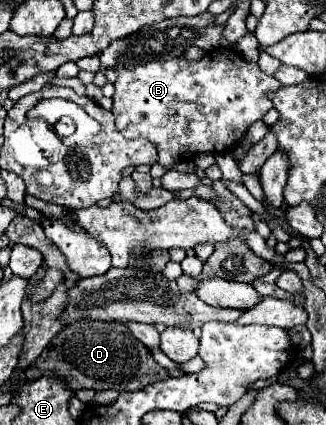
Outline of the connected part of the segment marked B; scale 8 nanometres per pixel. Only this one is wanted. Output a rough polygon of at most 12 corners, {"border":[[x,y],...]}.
{"border":[[233,48],[117,68],[113,116],[171,170],[231,150],[283,84]]}

